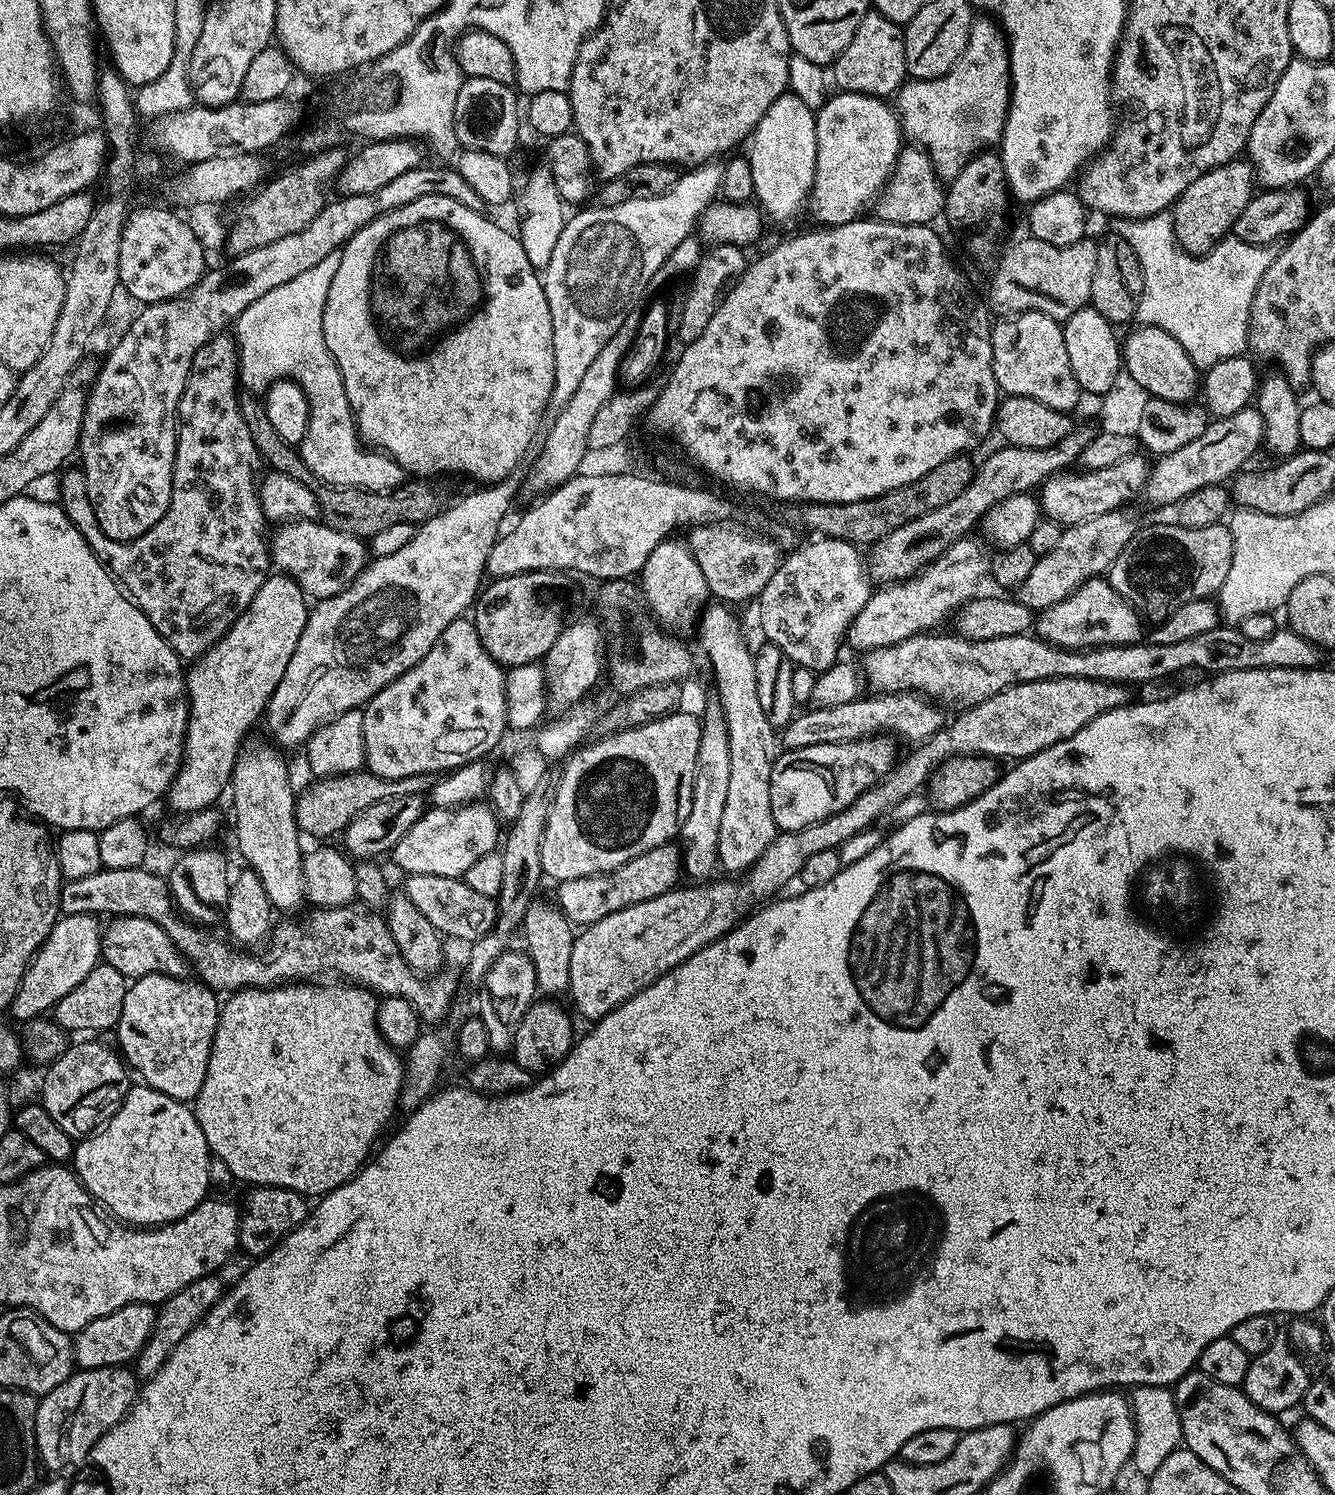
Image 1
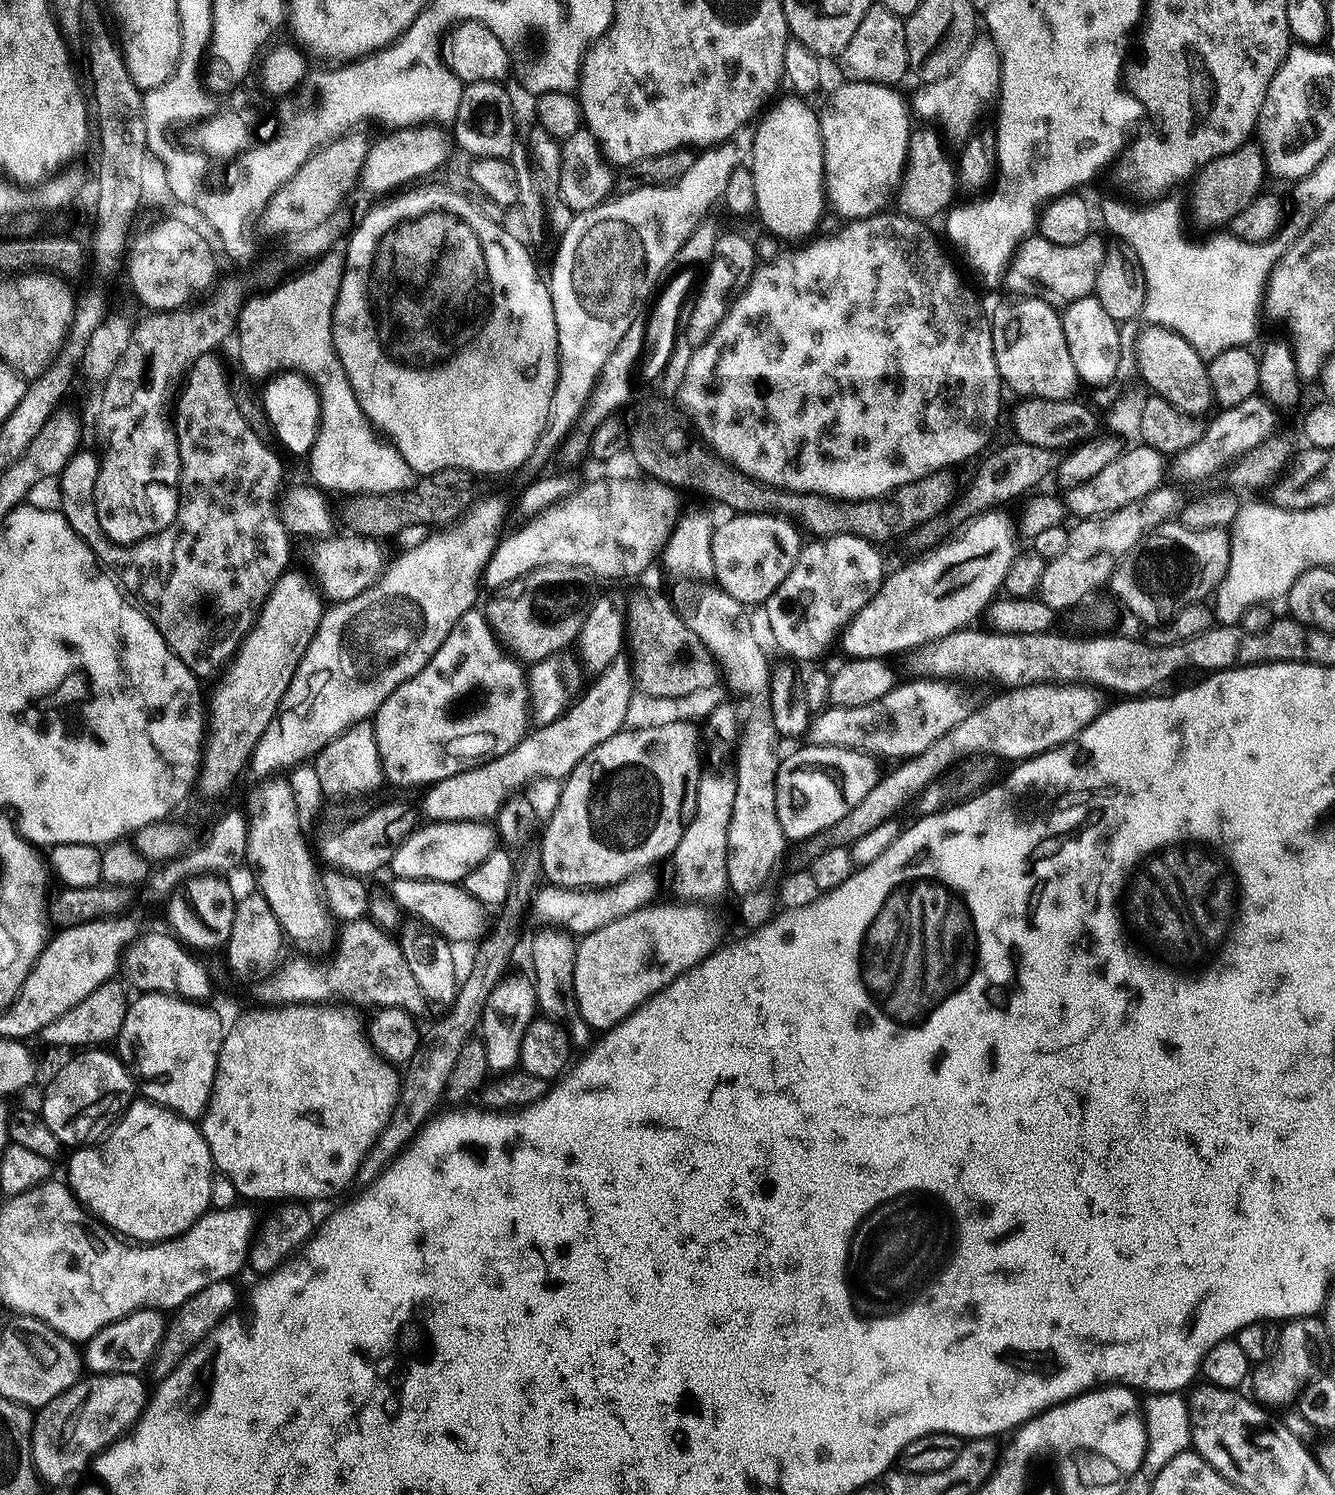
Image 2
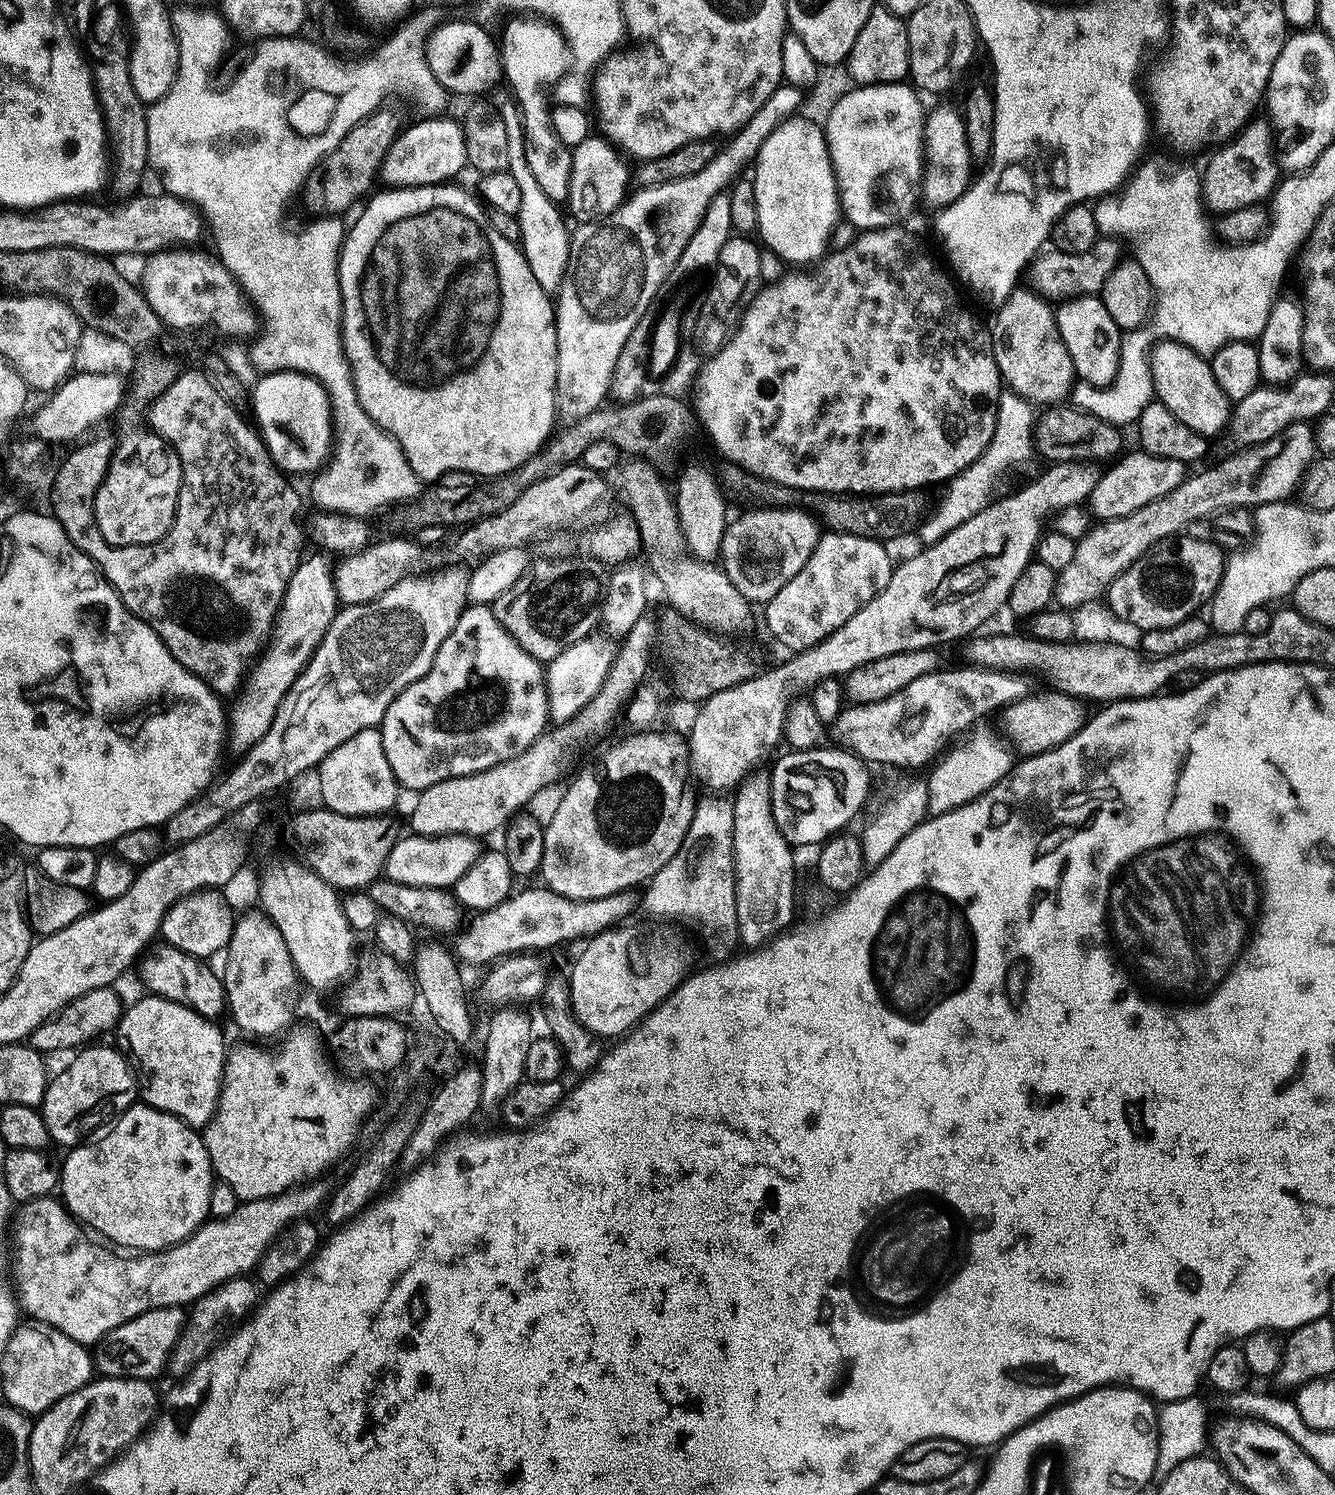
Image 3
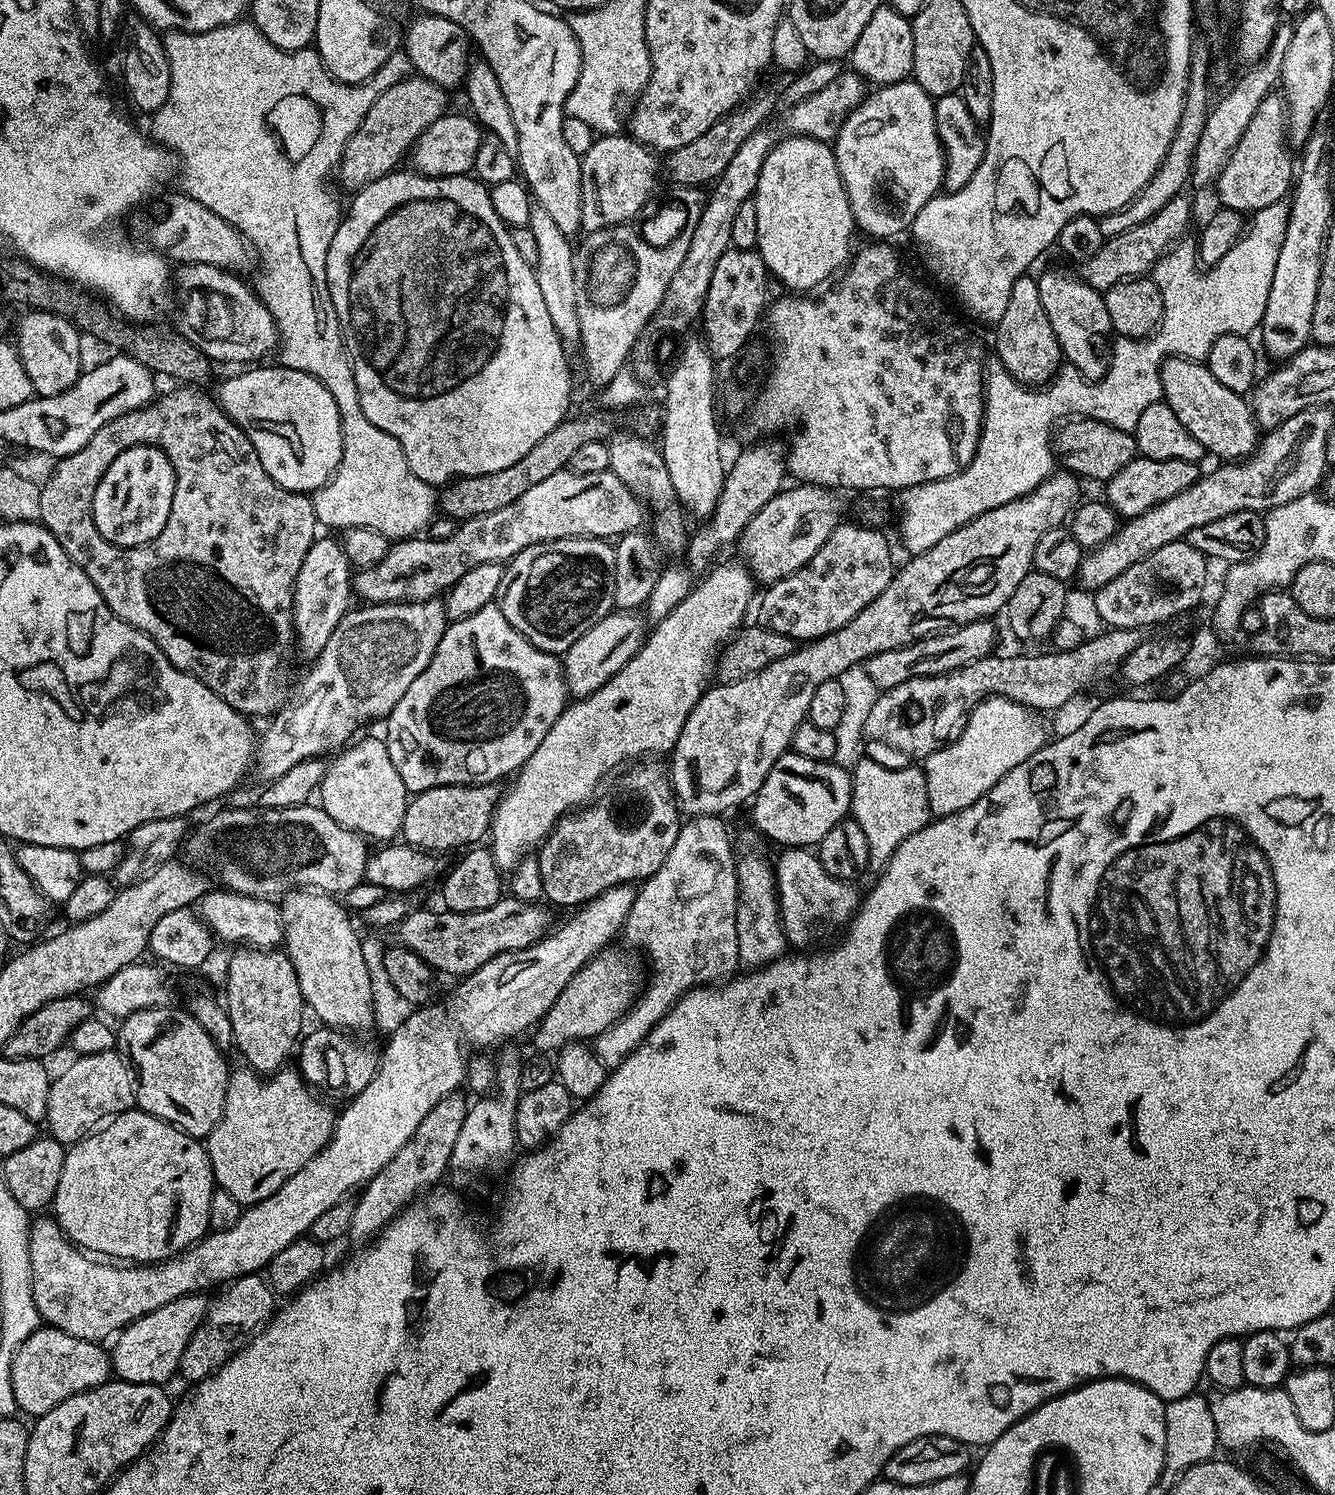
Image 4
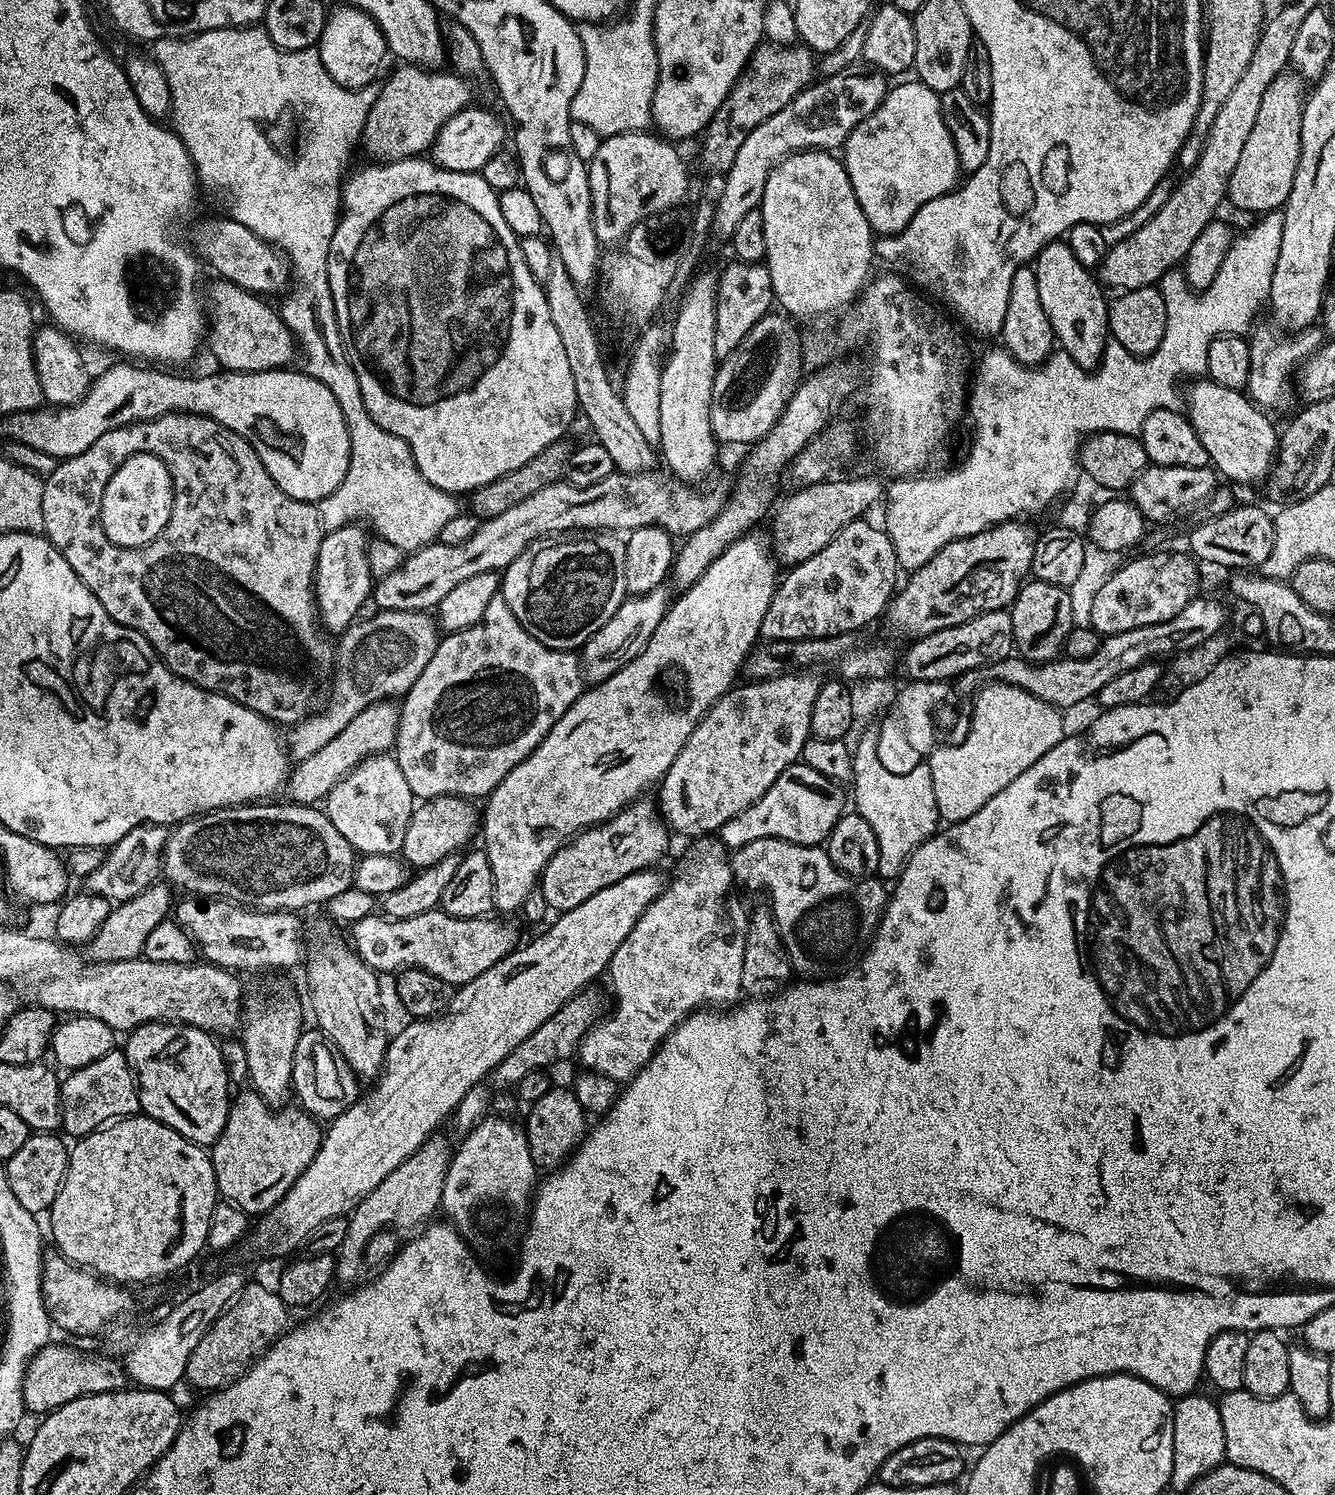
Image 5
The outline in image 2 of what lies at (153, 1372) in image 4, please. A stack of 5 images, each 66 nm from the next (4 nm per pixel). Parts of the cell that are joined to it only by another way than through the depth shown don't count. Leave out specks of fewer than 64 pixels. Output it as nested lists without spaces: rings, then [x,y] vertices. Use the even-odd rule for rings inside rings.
[[[139,1308],[118,1322],[110,1322],[94,1338],[90,1338],[82,1348],[82,1364],[92,1374],[143,1373],[156,1359],[156,1352],[164,1341],[166,1316],[159,1308]]]

